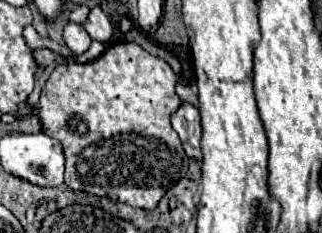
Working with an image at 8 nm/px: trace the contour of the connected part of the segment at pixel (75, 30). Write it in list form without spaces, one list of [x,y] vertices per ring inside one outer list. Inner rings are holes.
[[[68,23],[64,27],[64,41],[66,41],[68,49],[74,51],[74,53],[84,53],[92,43],[86,29],[82,25],[78,25],[78,23]]]

